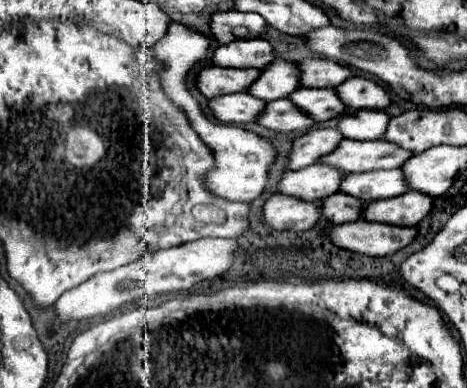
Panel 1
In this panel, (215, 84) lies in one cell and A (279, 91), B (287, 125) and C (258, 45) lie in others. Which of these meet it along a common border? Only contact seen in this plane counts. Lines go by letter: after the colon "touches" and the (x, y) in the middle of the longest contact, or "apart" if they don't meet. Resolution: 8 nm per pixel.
A: touches (255, 81)
B: apart
C: touches (219, 65)

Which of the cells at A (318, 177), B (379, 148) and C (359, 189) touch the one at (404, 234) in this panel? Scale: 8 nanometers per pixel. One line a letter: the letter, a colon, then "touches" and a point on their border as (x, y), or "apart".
A: apart
B: apart
C: apart

